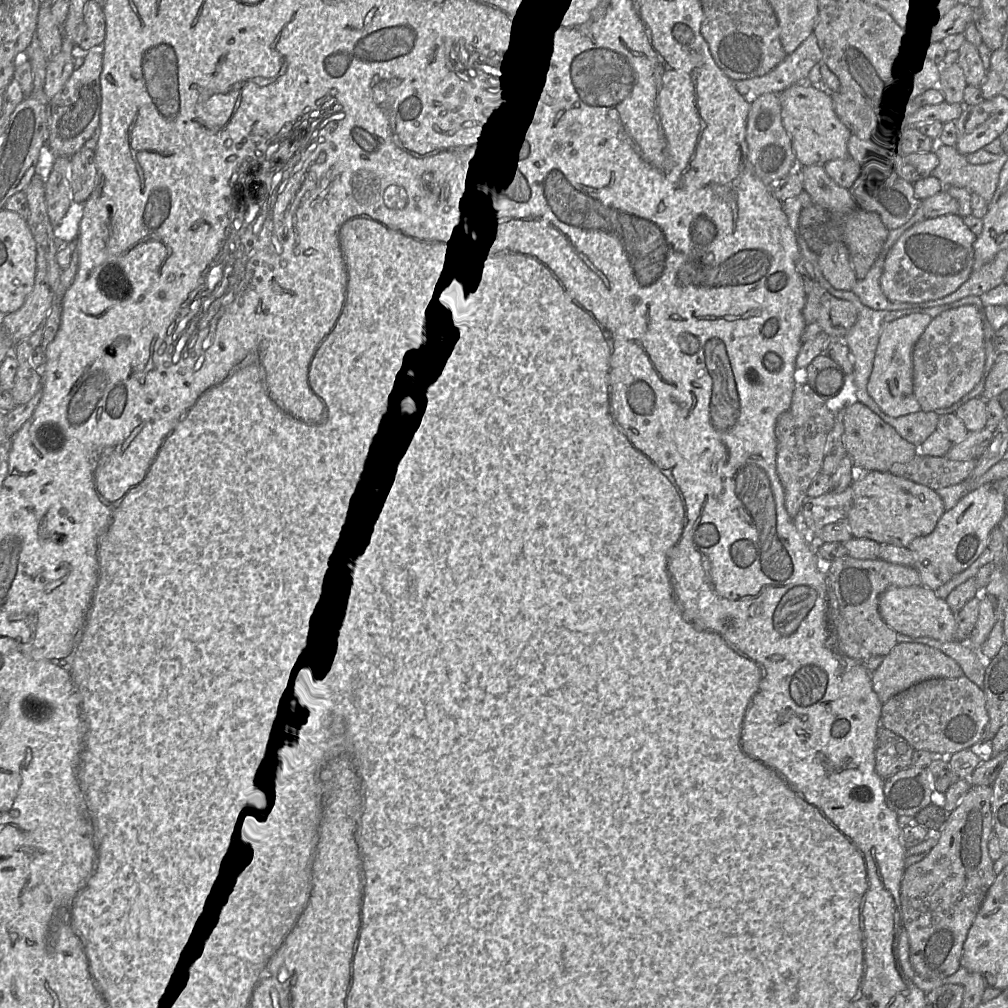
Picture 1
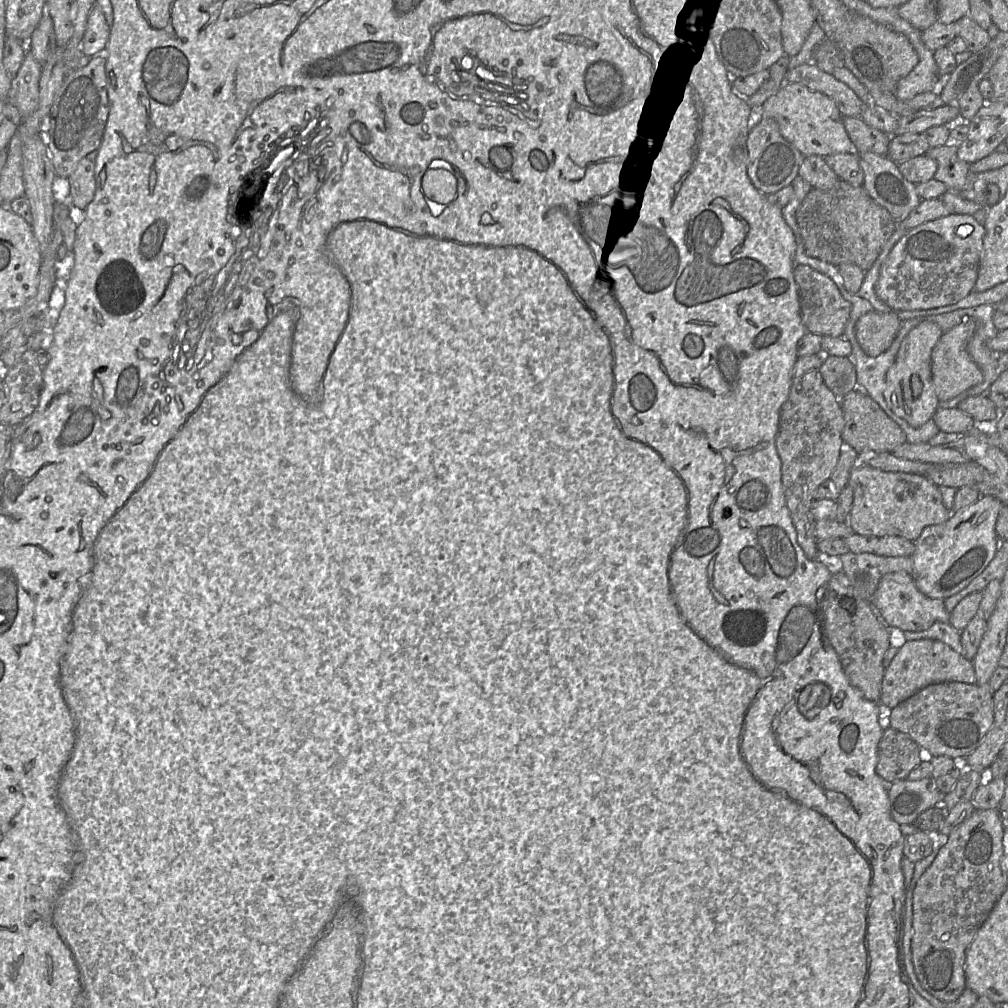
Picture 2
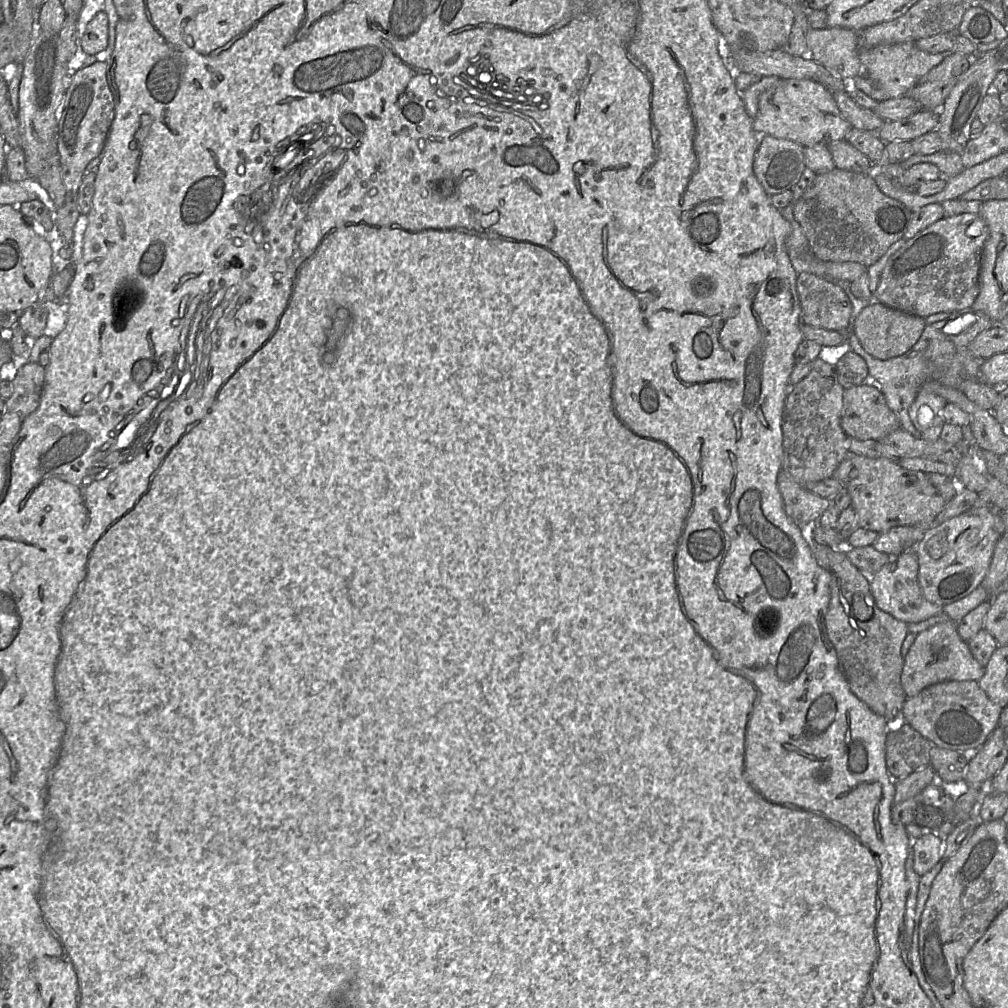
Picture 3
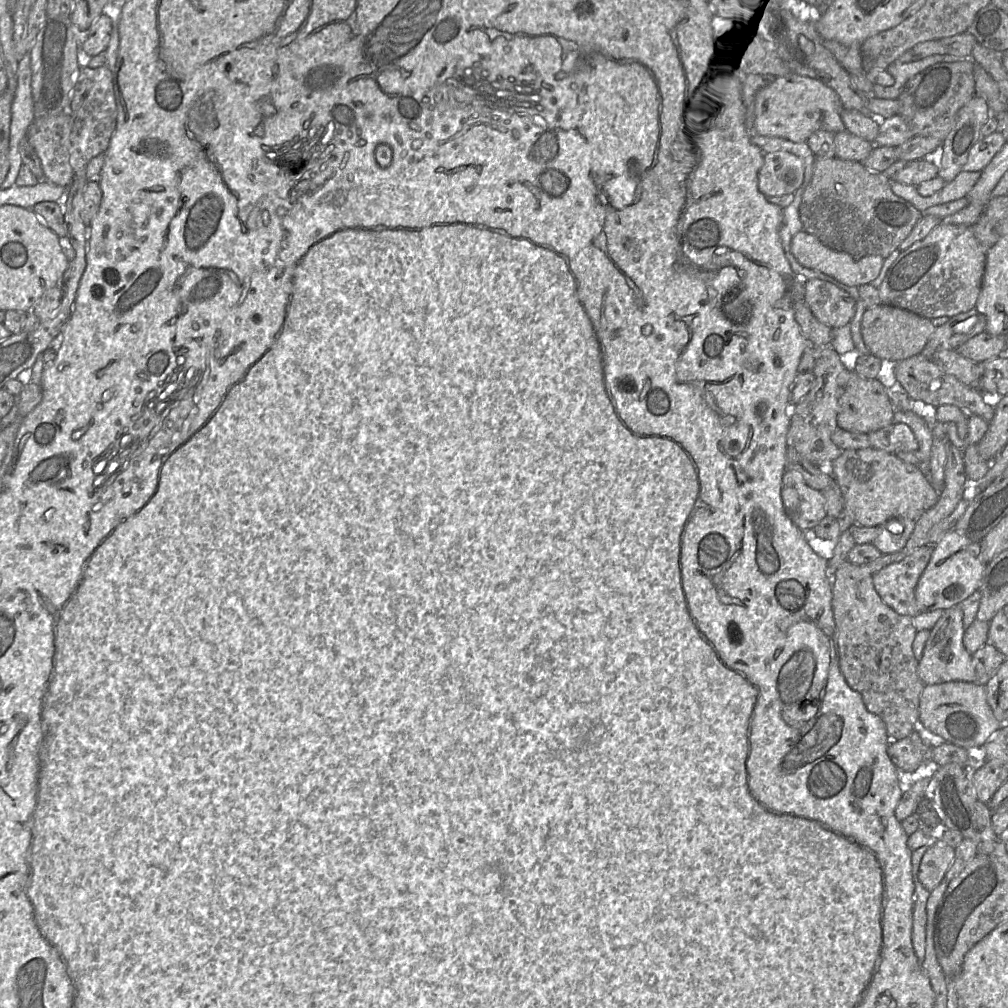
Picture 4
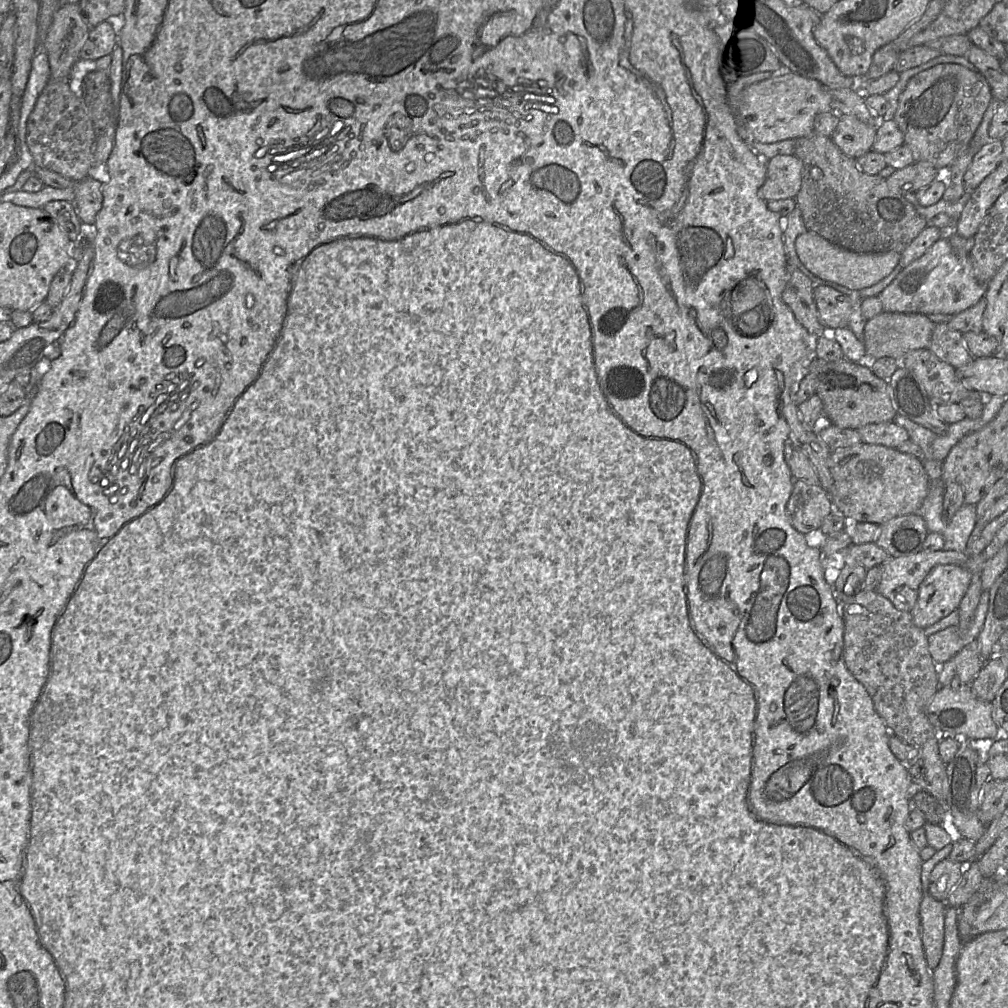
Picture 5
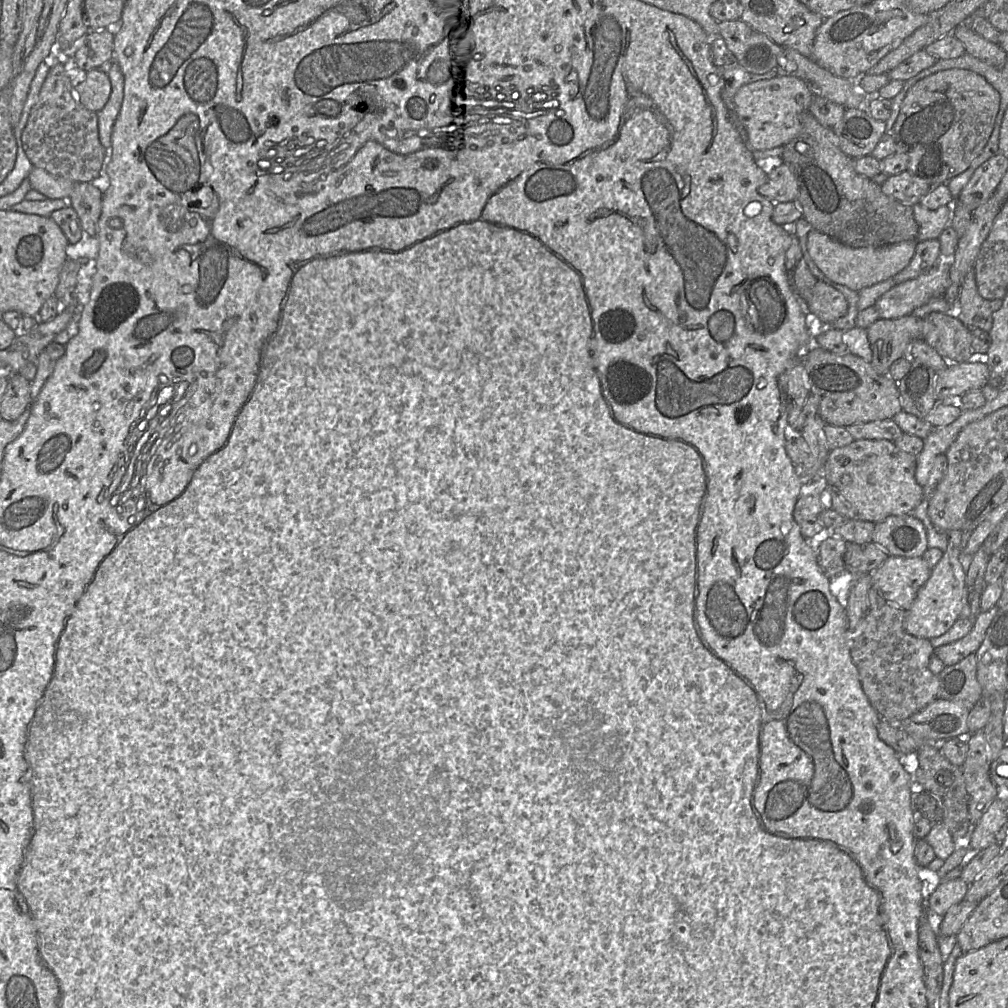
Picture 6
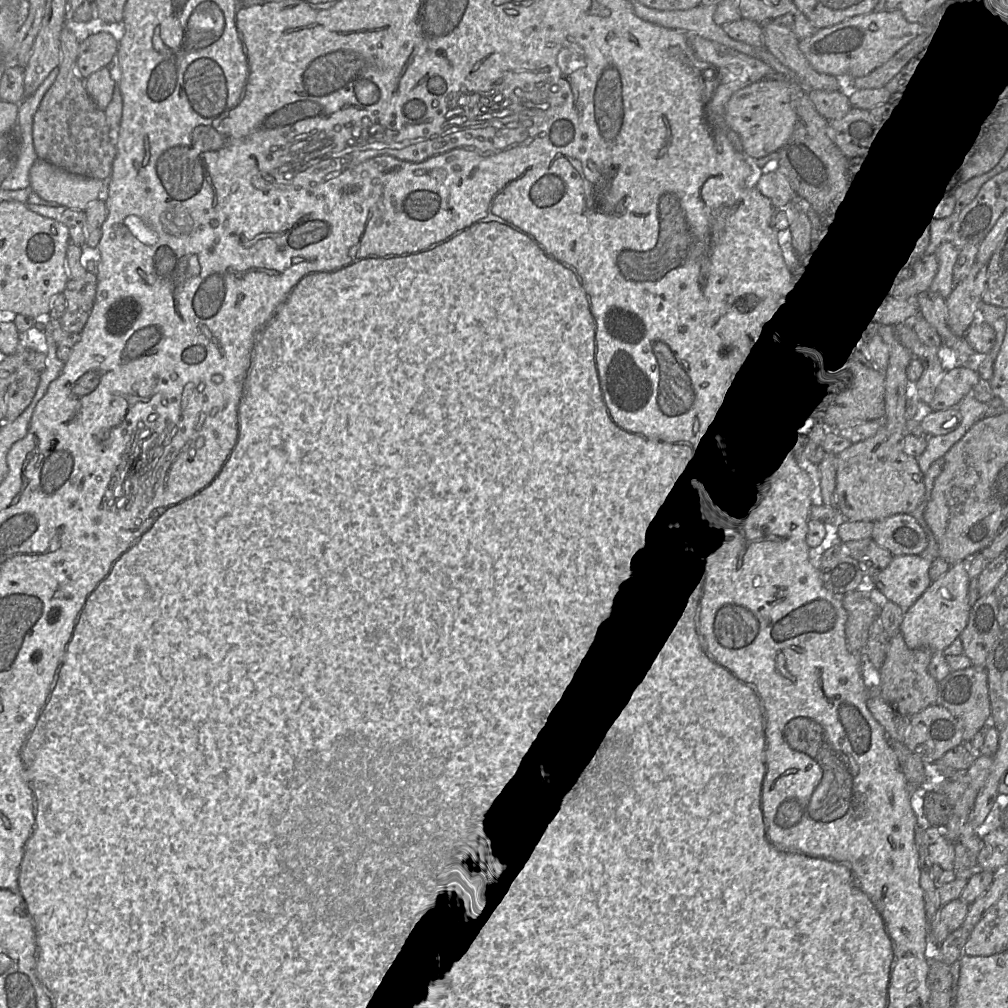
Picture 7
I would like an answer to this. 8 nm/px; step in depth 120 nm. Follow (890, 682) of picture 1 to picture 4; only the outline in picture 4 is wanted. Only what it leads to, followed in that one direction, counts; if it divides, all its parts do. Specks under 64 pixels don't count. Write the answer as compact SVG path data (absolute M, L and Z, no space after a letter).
M957 605L946 609L932 627L922 657L918 660L918 675L926 686L953 681L974 683L976 673L972 655L967 652L963 644L964 631L963 612Z

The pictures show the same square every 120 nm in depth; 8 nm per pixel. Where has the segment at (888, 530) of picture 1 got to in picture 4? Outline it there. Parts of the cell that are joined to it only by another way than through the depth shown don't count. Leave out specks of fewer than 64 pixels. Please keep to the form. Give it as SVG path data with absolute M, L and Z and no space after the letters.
M873 447L844 450L827 468L833 476L854 524L879 527L888 520L903 517L917 520L938 501L939 492L919 466L902 461L894 453Z

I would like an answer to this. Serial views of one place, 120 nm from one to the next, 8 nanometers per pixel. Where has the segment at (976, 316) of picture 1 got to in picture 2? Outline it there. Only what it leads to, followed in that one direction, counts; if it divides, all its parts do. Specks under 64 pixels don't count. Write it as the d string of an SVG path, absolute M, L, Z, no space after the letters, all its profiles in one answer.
M964 316L960 324L941 335L933 348L931 356L931 373L935 393L939 402L953 399L983 381L982 371L972 360L967 351L968 342L972 338L975 329L975 321L970 317Z

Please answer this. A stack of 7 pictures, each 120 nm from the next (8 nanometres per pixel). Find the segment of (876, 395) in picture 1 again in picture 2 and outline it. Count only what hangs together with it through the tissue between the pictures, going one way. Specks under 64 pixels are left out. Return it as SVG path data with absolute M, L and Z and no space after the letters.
M931 322L914 327L900 344L895 362L886 374L884 398L888 407L912 427L920 427L932 419L939 409L939 400L931 373L932 351L942 335L940 327Z

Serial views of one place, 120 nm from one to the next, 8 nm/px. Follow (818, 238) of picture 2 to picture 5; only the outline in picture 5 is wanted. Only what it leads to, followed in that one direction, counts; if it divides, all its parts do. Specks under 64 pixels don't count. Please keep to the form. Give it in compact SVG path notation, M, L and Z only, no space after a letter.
M812 132L810 135L792 140L794 153L802 162L802 181L796 196L807 231L814 232L830 243L855 253L901 253L909 243L927 226L927 221L900 194L892 192L886 180L878 175L864 173L856 159L845 155L831 137Z

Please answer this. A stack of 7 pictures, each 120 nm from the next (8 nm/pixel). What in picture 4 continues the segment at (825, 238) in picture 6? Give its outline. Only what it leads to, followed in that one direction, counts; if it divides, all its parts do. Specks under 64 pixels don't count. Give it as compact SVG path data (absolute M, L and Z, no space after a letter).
M800 231L793 236L791 253L803 267L826 274L847 286L856 287L869 284L877 278L884 261L881 256L853 257L846 253L834 251L805 231Z

